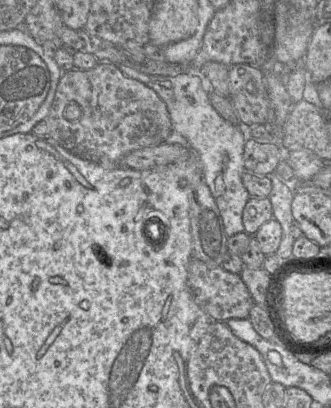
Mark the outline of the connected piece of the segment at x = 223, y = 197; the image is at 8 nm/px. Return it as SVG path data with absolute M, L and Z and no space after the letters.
M124 64L117 65L121 72L153 89L167 106L173 133L166 143L189 145L198 156L203 180L218 206L228 237L244 232L243 210L250 195L242 182L246 129L220 116L208 99L197 73L182 72L176 76L148 75Z

